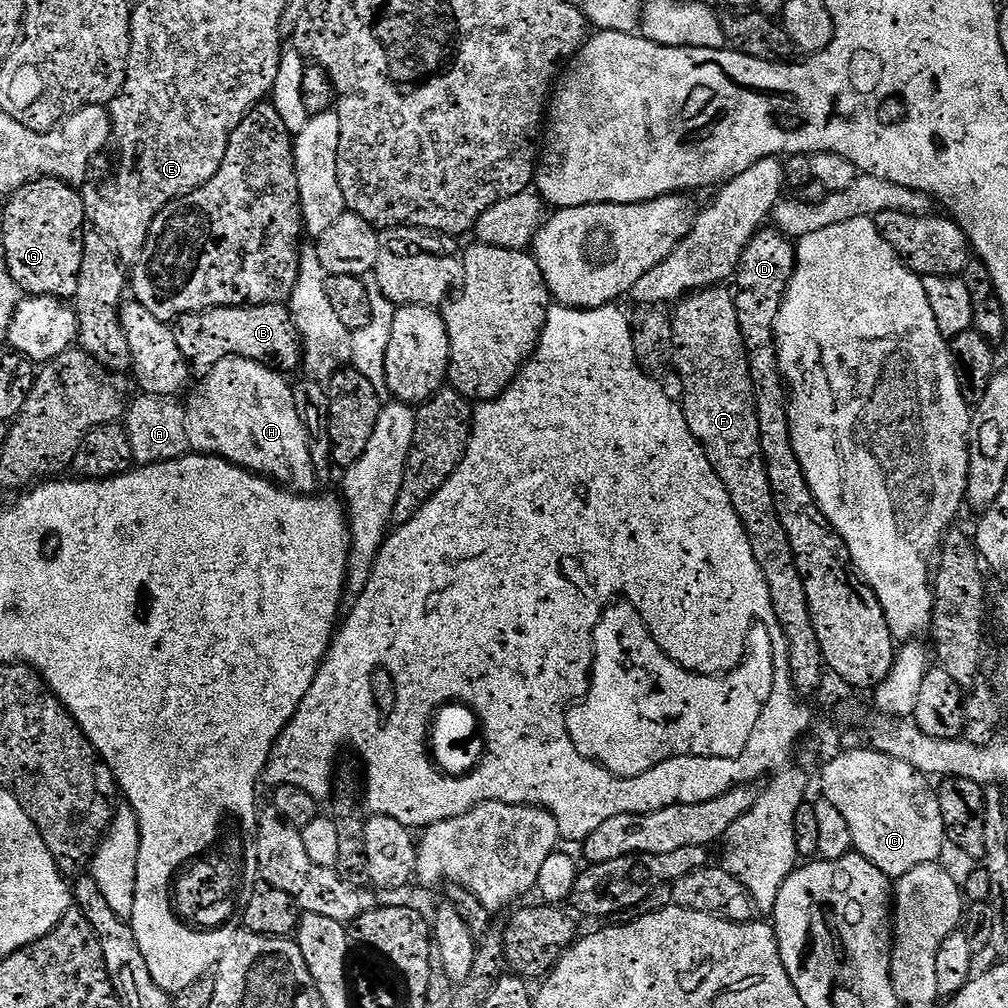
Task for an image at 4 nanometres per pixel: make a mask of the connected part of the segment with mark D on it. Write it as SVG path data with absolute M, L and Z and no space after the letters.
M761 230L752 237L744 253L740 258L740 264L736 268L734 277L734 299L736 313L738 314L738 326L742 330L744 346L760 346L760 342L776 342L776 319L780 303L788 289L788 283L792 281L792 271L796 268L796 250L793 241L779 230Z

